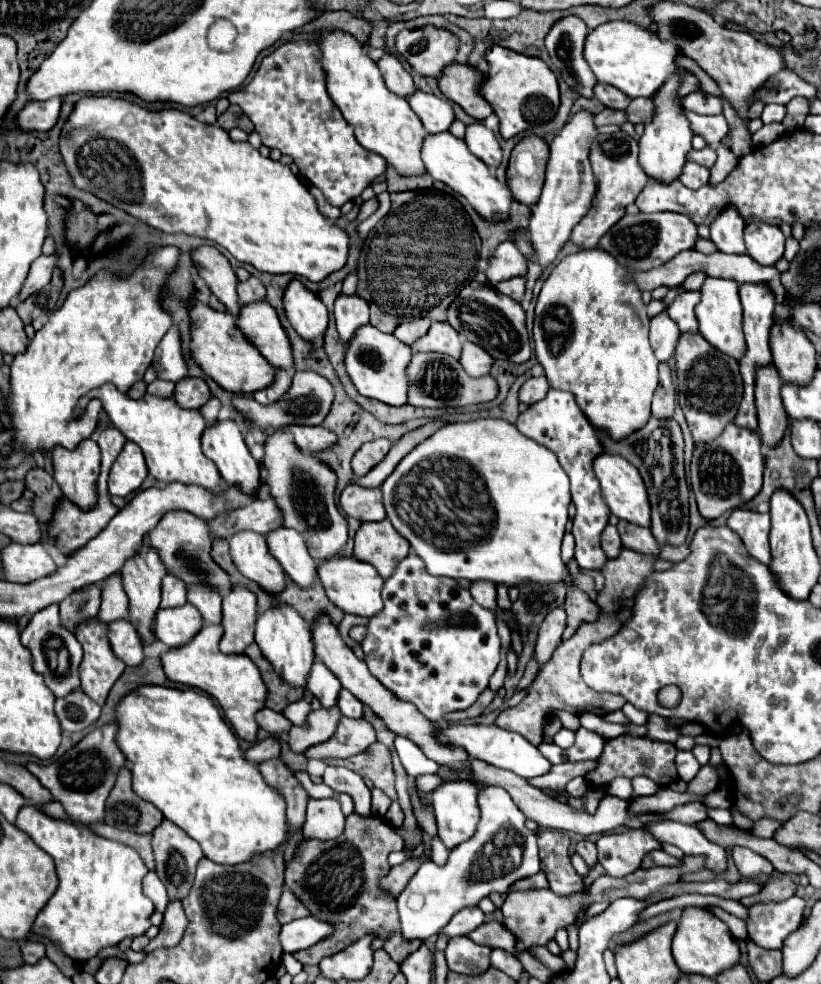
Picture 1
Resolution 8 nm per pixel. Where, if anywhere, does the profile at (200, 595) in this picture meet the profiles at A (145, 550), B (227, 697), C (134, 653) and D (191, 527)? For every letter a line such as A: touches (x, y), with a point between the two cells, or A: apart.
A: apart
B: touches (213, 623)
C: apart
D: touches (207, 586)

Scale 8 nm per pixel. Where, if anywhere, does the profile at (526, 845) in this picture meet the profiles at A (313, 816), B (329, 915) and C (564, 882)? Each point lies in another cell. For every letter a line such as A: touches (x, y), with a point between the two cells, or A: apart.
A: apart
B: touches (400, 925)
C: touches (537, 851)

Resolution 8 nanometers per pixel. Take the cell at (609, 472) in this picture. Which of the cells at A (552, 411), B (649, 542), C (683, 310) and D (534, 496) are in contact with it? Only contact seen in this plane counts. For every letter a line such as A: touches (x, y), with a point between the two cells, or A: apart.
A: touches (599, 483)
B: touches (634, 523)
C: apart
D: apart

